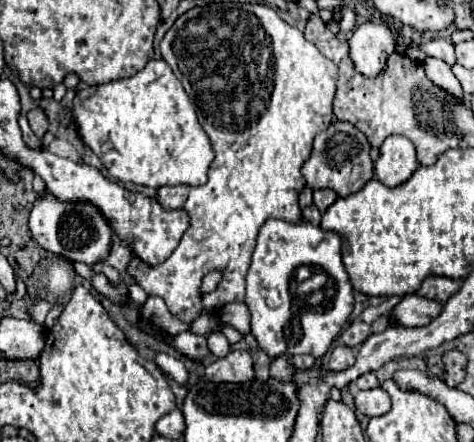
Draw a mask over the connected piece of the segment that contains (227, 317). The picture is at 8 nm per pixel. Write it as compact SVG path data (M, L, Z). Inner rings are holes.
M229 304L221 310L221 322L237 328L241 334L251 332L251 314L245 304Z

